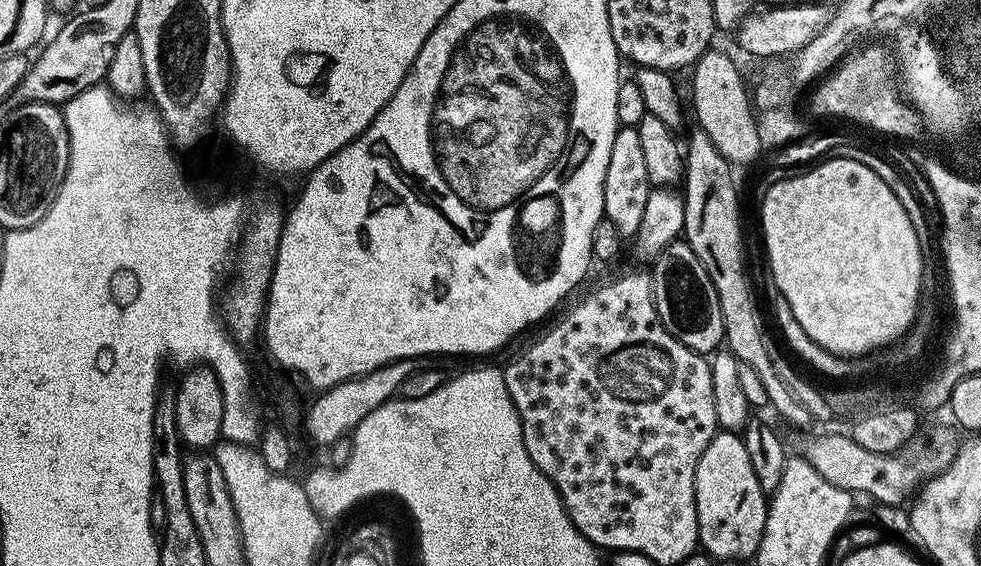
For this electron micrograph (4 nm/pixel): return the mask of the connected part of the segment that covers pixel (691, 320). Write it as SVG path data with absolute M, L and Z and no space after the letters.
M677 239L665 246L650 264L652 277L652 301L656 307L658 318L664 329L670 333L682 346L686 346L692 352L709 354L716 347L724 344L724 323L722 322L722 308L718 306L718 296L714 290L714 284L706 274L706 270L698 262L694 250L683 240Z

